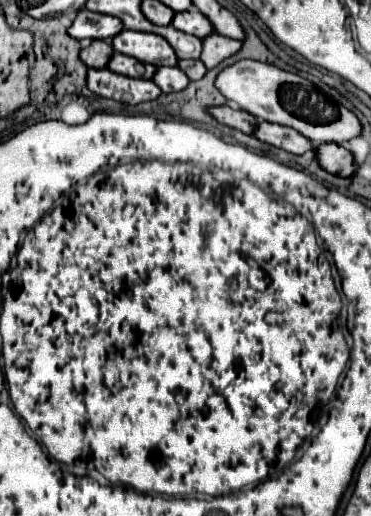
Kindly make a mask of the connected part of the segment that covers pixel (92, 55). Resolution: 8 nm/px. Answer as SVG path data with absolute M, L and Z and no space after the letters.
M92 41L88 47L84 47L80 51L80 59L88 65L88 67L94 67L94 69L102 69L108 65L110 57L114 55L114 49L110 47L108 41Z

